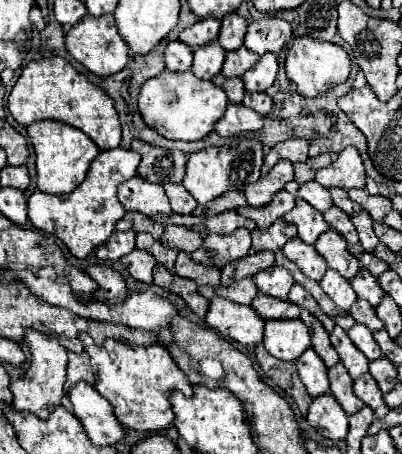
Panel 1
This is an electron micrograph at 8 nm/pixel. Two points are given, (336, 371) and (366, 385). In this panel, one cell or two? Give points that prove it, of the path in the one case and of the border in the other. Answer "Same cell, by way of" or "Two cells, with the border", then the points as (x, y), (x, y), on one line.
Two cells, with the border (353, 381), (354, 394), (362, 402), (364, 402), (365, 405)

